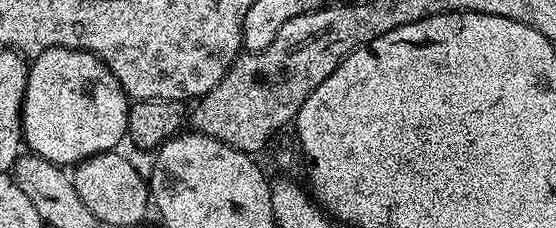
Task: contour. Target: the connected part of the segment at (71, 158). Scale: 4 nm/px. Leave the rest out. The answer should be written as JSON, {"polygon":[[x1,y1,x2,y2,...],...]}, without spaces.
{"polygon":[[51,47,47,51,43,51,39,56,32,58,29,65,29,78,27,79,27,87,25,88,25,101,21,104,21,132,23,141,32,152,38,153,43,159,47,159,51,163,62,167,73,167,78,163,86,161,87,158,93,157,96,153,107,153,118,148,121,137,127,133,127,119,129,118,129,106,131,99,123,91,123,87,119,83,119,79,115,79,112,71,99,60,93,53,88,53,82,49,68,49,67,47]]}

